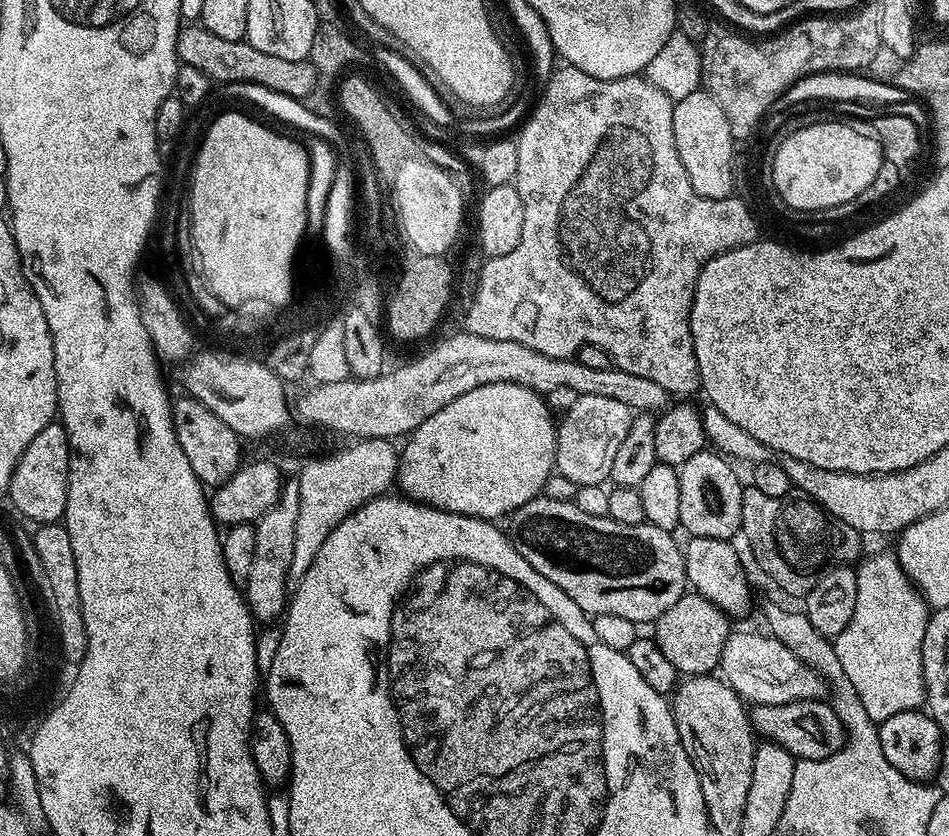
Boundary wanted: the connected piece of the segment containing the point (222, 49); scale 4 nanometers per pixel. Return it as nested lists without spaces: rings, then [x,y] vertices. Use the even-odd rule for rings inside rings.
[[[199,26],[181,27],[176,39],[176,59],[180,64],[194,66],[194,70],[202,70],[217,85],[252,83],[303,102],[318,88],[318,73],[308,60],[289,62],[286,58],[277,58],[275,54],[265,54],[262,50],[257,50],[248,44],[247,39],[229,42],[228,39],[218,38],[218,34],[210,34],[210,30]]]

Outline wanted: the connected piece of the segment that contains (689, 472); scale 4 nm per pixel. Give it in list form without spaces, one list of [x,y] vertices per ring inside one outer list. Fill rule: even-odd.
[[[715,450],[700,451],[678,468],[680,474],[680,528],[688,531],[689,537],[718,538],[731,541],[732,535],[741,531],[742,494],[745,485],[740,484],[733,465],[721,453]]]

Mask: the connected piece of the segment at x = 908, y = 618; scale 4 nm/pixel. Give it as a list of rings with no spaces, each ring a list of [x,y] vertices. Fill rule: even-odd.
[[[895,551],[876,552],[862,560],[856,568],[857,597],[854,614],[846,624],[846,629],[833,639],[833,644],[843,673],[858,694],[866,714],[879,724],[894,714],[919,709],[927,699],[922,670],[922,642],[925,641],[930,609],[916,585],[908,579],[897,562]]]

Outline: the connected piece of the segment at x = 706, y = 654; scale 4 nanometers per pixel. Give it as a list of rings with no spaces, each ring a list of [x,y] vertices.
[[[688,590],[682,598],[678,598],[678,602],[674,602],[674,606],[670,606],[670,610],[666,610],[666,614],[662,614],[654,621],[654,629],[656,628],[654,639],[658,650],[662,650],[670,666],[674,666],[674,670],[681,677],[707,676],[719,669],[722,646],[726,646],[726,638],[730,634],[728,623],[729,617],[716,608],[714,602],[710,602],[705,596],[699,596],[695,590]]]

